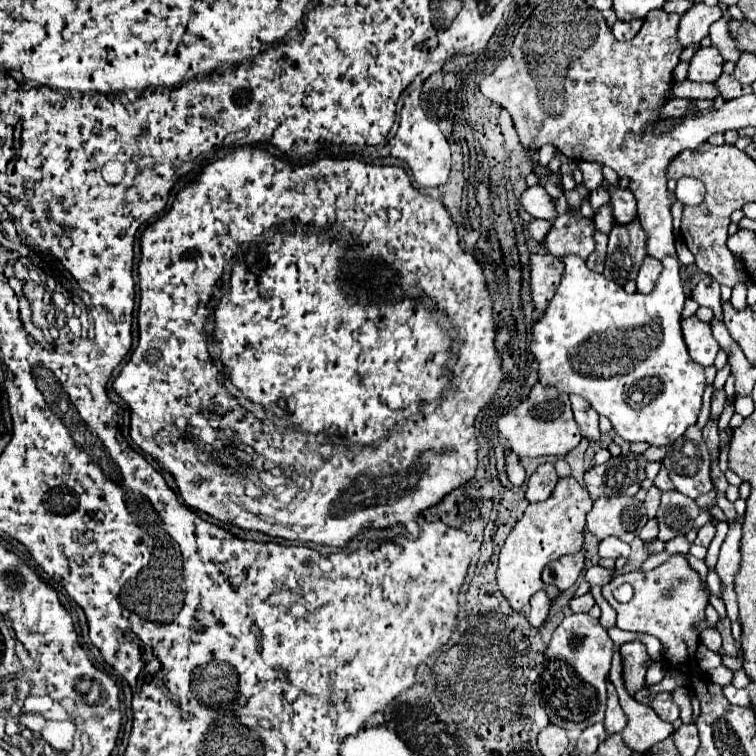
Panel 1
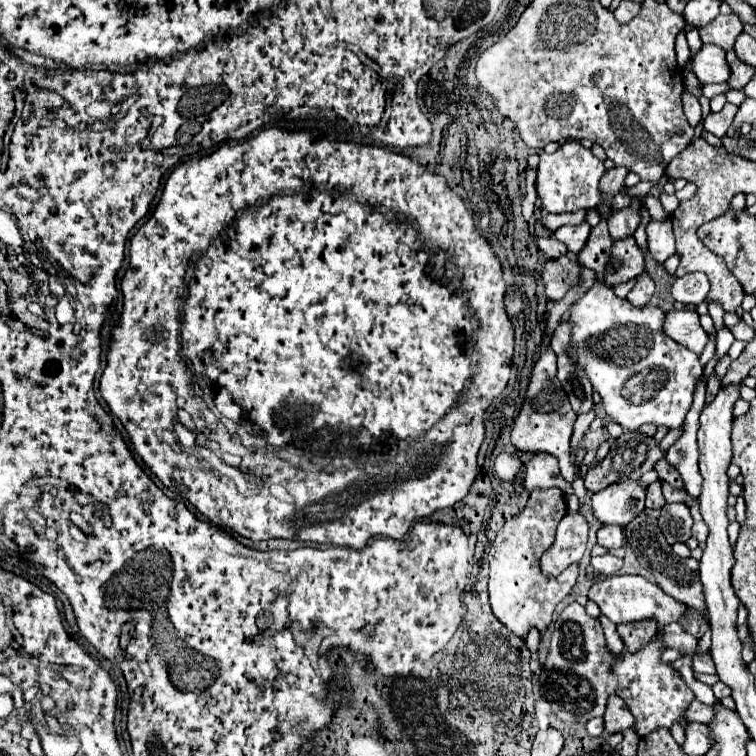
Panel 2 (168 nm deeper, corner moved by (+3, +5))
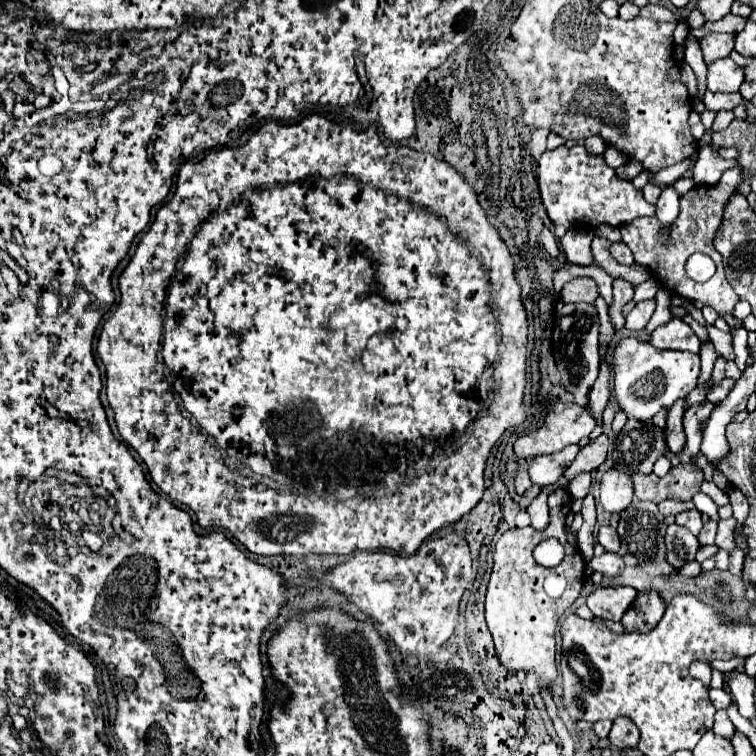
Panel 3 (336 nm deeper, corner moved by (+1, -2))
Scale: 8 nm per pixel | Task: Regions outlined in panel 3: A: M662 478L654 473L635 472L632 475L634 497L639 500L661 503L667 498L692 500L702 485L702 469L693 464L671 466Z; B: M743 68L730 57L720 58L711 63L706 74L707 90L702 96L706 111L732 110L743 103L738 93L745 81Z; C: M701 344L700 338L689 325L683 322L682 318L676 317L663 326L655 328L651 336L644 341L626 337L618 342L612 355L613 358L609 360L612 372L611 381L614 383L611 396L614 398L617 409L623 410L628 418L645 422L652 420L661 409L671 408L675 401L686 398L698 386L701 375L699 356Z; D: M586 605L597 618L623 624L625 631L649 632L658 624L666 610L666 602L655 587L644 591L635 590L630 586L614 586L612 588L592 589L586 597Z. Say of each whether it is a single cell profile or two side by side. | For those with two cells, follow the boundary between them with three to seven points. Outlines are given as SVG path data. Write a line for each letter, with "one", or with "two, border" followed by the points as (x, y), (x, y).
A: one
B: two, border (707, 89), (722, 92), (737, 93)
C: two, border (646, 339), (659, 349), (688, 350), (698, 353)
D: two, border (638, 591), (627, 606), (619, 620)

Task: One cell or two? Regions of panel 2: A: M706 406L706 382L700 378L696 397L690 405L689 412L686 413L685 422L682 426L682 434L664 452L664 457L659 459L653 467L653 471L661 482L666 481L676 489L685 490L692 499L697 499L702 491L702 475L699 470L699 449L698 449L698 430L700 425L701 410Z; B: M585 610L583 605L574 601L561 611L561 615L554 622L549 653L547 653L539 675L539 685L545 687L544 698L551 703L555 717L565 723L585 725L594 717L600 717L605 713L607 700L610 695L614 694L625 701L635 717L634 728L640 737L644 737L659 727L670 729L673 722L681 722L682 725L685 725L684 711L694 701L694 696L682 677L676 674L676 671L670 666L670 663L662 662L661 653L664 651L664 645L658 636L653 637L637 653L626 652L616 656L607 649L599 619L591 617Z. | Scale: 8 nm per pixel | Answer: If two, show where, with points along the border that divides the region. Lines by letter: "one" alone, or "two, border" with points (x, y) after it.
A: two, border (664, 456), (680, 475), (684, 489)
B: one

